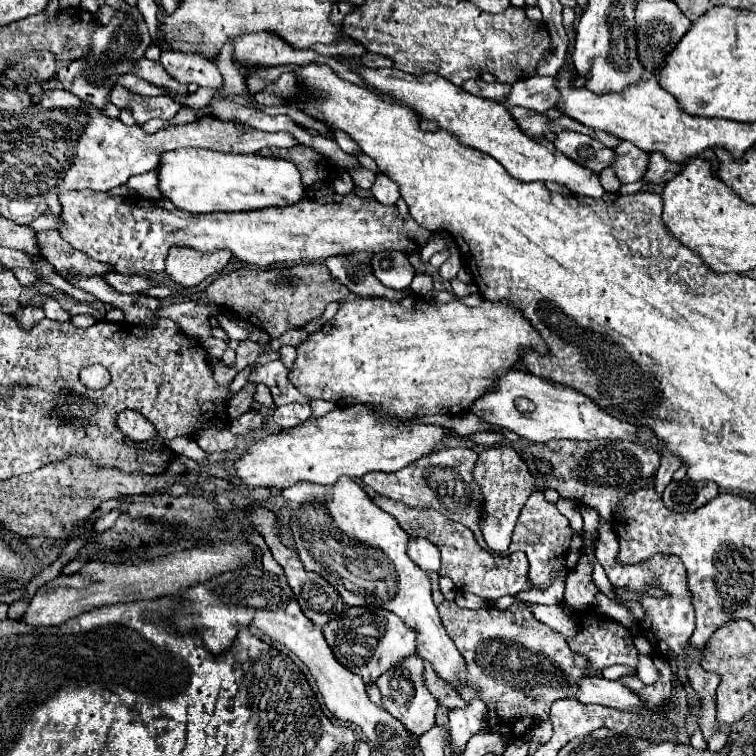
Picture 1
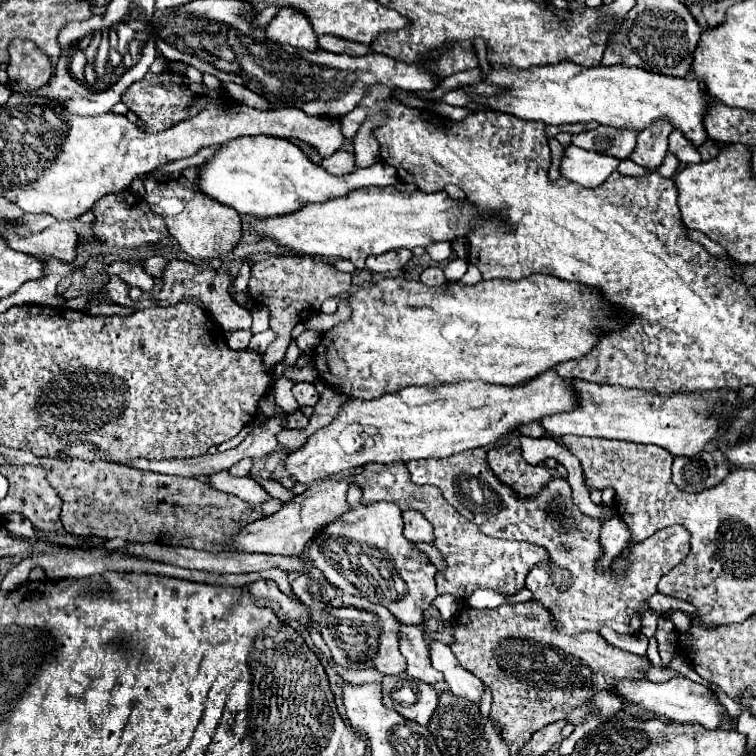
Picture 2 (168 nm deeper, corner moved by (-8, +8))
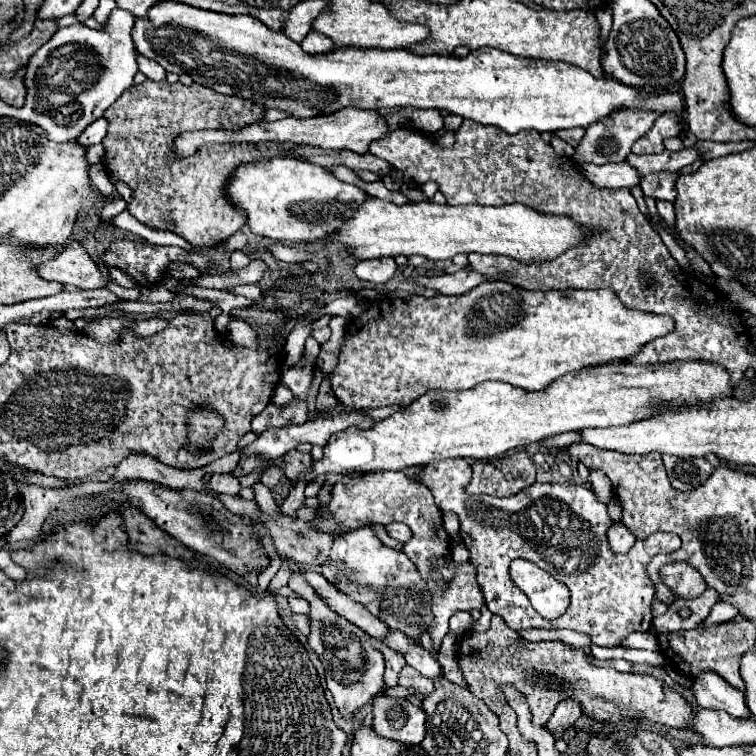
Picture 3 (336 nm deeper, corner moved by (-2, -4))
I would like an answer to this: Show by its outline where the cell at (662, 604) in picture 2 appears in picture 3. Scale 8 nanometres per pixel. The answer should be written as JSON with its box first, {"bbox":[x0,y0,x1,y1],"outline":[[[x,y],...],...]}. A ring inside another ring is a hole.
{"bbox":[700,602,740,628],"outline":[[[718,602],[718,604],[712,608],[710,616],[708,616],[700,626],[702,626],[702,628],[708,628],[708,626],[720,624],[720,622],[724,622],[724,620],[734,620],[734,618],[738,618],[738,616],[740,616],[738,608],[734,608],[734,606],[730,606],[730,604],[724,604],[724,602]]]}

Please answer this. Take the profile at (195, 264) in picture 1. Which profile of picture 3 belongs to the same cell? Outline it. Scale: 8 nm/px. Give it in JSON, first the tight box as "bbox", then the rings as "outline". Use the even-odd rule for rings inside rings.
{"bbox":[102,80,296,248],"outline":[[[144,80],[142,84],[132,84],[106,112],[104,118],[108,120],[108,134],[102,140],[104,146],[104,168],[108,172],[108,180],[112,184],[124,182],[132,188],[132,200],[128,202],[128,212],[136,216],[146,226],[172,230],[184,240],[188,240],[192,246],[210,248],[212,244],[230,238],[236,230],[240,230],[246,224],[246,212],[240,208],[234,208],[226,196],[226,184],[232,176],[232,172],[250,162],[262,162],[274,156],[284,156],[288,150],[296,150],[296,144],[278,144],[278,142],[258,142],[258,144],[208,144],[204,148],[198,148],[194,156],[188,158],[176,158],[174,156],[174,140],[184,134],[186,130],[204,130],[204,128],[244,128],[250,124],[264,122],[266,108],[254,100],[242,100],[238,96],[226,96],[218,94],[212,88],[206,88],[202,84],[184,86],[180,82],[168,84],[166,80],[154,82]],[[164,170],[168,170],[170,176],[164,176]],[[174,220],[174,226],[168,222]]]}

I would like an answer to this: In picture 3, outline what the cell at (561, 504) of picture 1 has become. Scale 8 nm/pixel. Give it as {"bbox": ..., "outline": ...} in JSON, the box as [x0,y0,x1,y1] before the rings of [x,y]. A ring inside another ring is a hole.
{"bbox":[608,522,636,552],"outline":[[[614,522],[612,526],[610,526],[610,530],[608,530],[608,540],[610,540],[610,548],[614,550],[614,552],[628,552],[632,546],[634,546],[634,542],[636,542],[636,538],[634,538],[634,534],[622,524],[622,522]]]}

